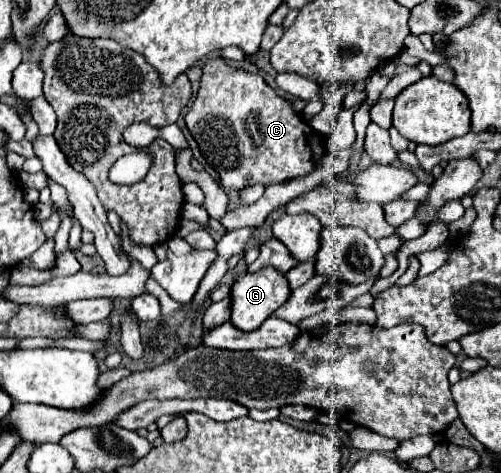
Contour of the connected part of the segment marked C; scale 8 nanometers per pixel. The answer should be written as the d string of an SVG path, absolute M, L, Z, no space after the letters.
M220 57L208 59L204 63L198 95L188 113L184 115L184 121L192 137L196 139L204 159L218 171L224 189L244 189L248 183L272 185L302 177L314 171L328 153L324 147L324 137L318 135L284 97L280 97L272 87L268 87L258 73L234 69Z

